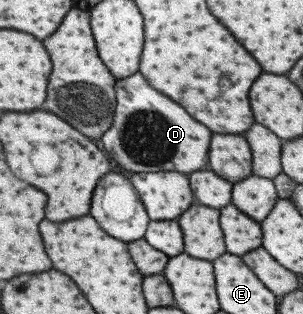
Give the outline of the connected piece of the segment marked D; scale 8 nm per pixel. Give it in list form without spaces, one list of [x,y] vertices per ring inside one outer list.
[[[140,73],[118,79],[113,90],[116,93],[114,119],[111,117],[111,125],[100,143],[120,167],[130,169],[132,173],[155,172],[158,169],[192,173],[206,165],[210,131],[194,121],[180,105],[150,89]]]

